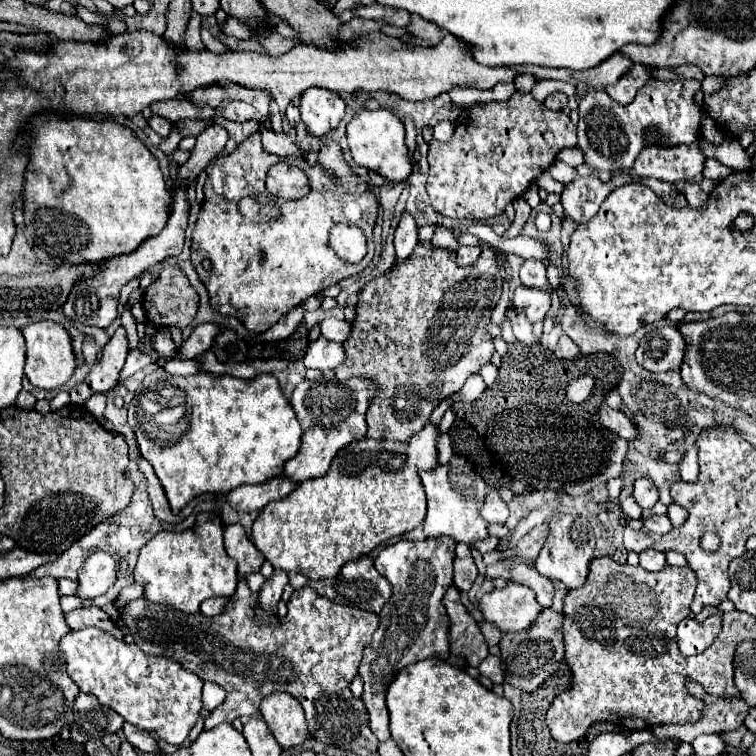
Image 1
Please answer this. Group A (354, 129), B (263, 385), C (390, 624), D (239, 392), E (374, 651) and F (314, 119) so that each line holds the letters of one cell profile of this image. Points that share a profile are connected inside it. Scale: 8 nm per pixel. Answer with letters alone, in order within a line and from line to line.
A
B D
C E
F

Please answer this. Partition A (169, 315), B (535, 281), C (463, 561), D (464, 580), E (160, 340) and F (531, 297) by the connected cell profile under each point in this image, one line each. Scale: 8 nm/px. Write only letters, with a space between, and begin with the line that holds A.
A
B
C D
E
F

